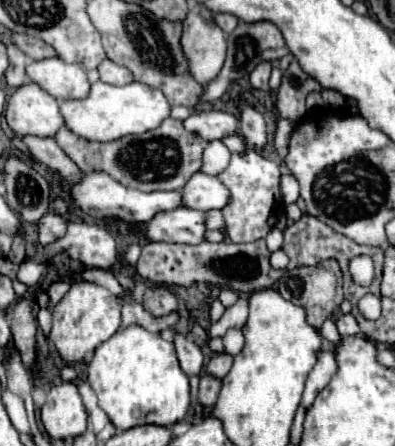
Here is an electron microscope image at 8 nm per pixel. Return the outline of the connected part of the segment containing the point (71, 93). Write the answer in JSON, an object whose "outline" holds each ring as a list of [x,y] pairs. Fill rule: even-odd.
{"outline":[[[60,57],[32,61],[26,67],[28,79],[56,99],[86,99],[90,83],[82,65],[64,63]]]}

